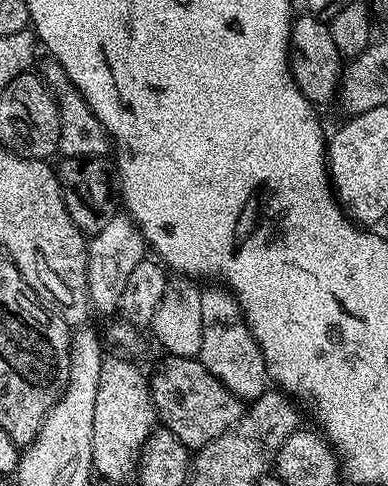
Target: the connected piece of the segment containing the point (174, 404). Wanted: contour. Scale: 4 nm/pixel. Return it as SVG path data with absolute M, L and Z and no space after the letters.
M181 356L163 357L160 368L150 372L152 401L156 407L156 419L178 442L182 442L190 450L198 450L218 434L226 434L230 426L237 424L246 411L245 401L239 400L206 366L202 366L199 358L182 358Z

